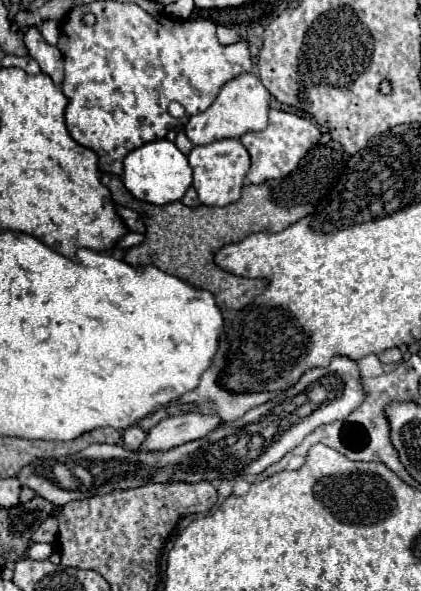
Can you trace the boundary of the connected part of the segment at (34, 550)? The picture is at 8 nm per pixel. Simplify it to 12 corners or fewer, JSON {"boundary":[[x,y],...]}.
{"boundary":[[31,544],[27,556],[47,560],[53,552],[51,544]]}

